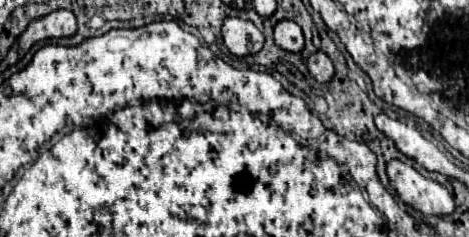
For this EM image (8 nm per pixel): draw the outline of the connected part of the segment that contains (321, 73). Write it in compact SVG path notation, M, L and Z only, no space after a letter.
M317 50L315 54L311 54L311 56L307 58L307 68L309 68L311 76L313 76L317 82L329 82L329 80L333 78L333 74L335 74L331 58L329 58L325 52L321 52L321 50Z

